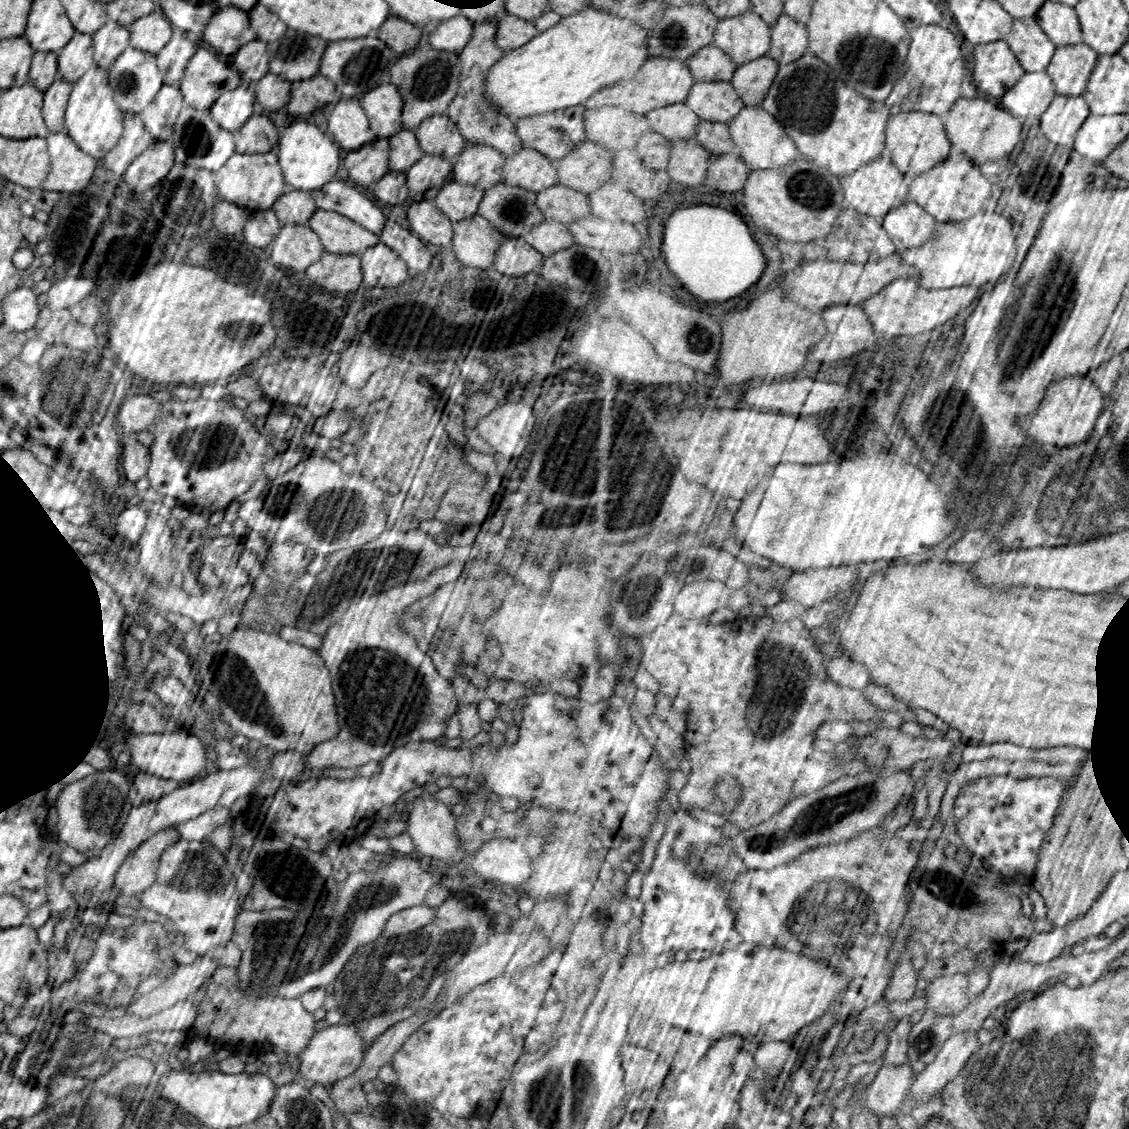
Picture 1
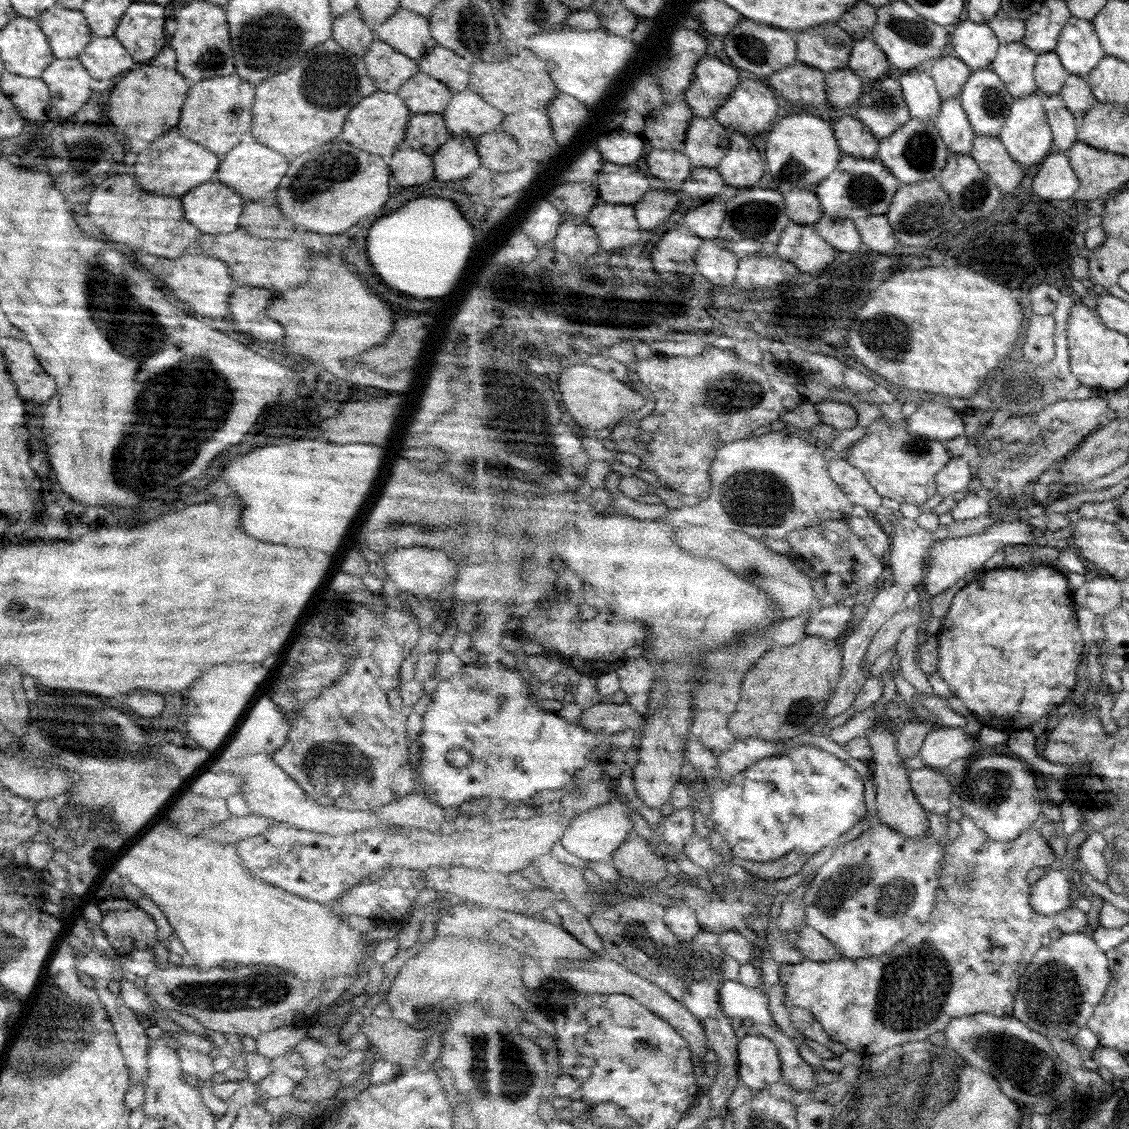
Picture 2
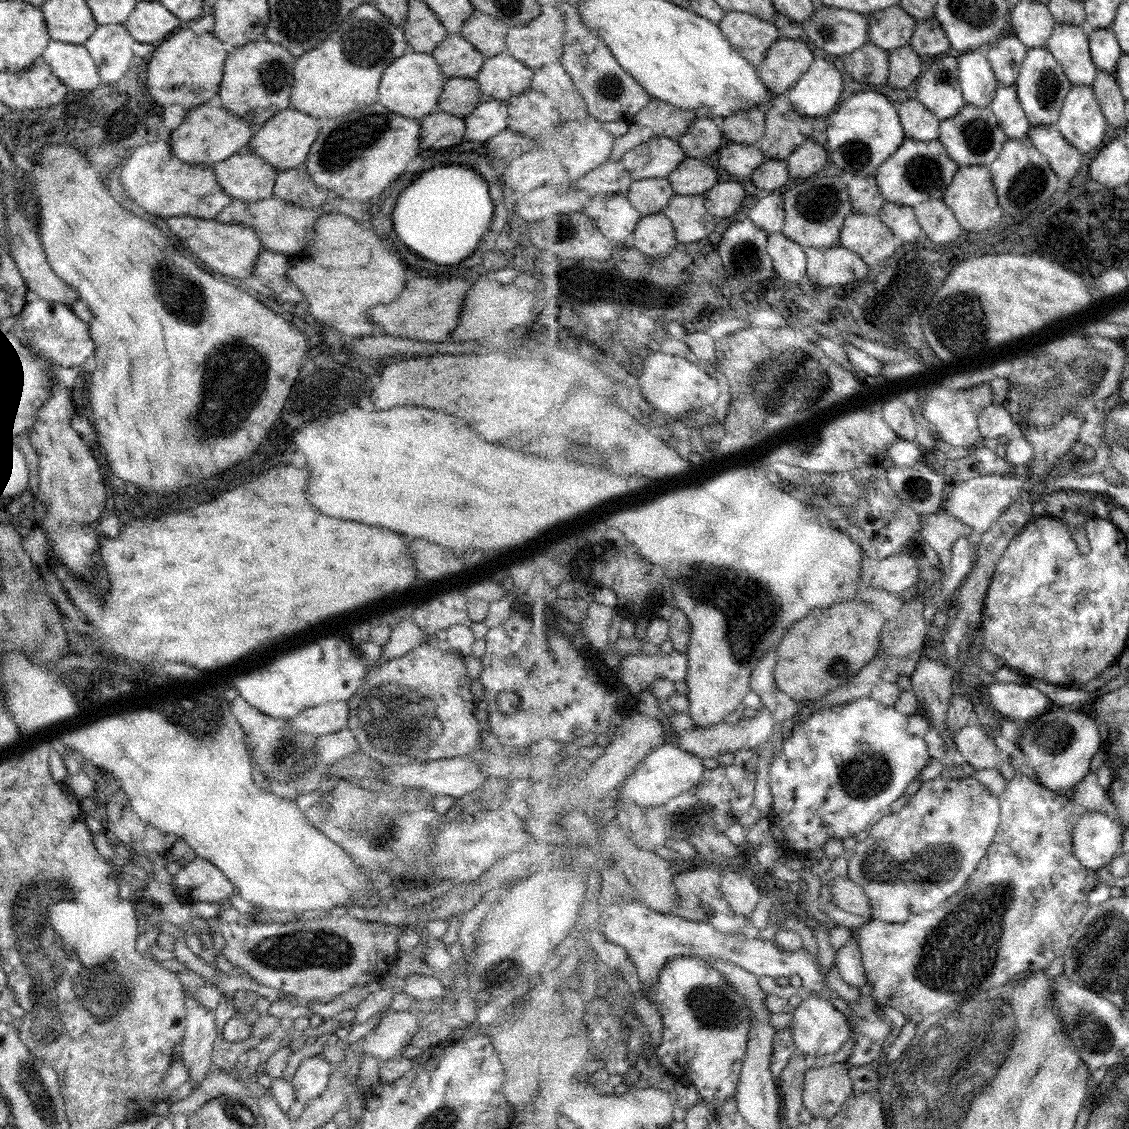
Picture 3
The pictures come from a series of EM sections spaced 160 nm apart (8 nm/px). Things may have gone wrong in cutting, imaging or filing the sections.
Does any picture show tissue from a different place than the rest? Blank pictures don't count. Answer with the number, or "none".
none

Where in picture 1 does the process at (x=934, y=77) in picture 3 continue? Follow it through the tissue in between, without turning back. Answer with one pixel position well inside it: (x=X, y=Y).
(x=235, y=107)

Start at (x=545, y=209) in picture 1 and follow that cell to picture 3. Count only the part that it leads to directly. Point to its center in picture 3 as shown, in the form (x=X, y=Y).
(x=612, y=178)

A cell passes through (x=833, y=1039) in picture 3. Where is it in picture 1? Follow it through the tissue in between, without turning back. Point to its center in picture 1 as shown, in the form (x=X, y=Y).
(x=332, y=1054)

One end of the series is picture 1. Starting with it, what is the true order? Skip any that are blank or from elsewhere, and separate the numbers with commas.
1, 2, 3

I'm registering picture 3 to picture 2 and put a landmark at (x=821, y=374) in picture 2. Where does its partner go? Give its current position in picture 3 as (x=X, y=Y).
(x=887, y=365)

